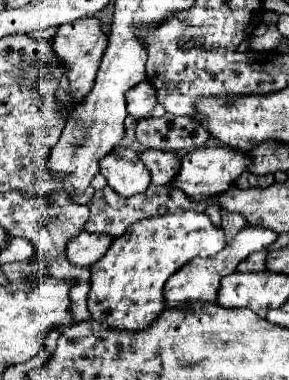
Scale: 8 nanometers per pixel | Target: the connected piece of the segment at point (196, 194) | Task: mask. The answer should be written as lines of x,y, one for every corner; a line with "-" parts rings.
231,148
193,150
181,158
181,170
177,172
177,178
173,178
173,182
169,182
169,186
179,188
181,192
187,194
187,198
193,198
193,202
205,202
207,198
213,198
213,196
229,190
231,182
237,180
239,174
243,170
247,170
249,164
251,164
249,156
235,152

